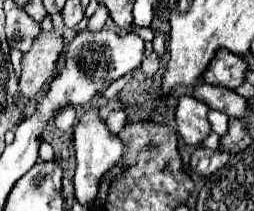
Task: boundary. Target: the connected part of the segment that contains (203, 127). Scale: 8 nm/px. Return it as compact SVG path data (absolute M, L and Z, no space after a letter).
M191 95L177 97L175 123L177 123L177 133L185 141L185 145L199 147L199 143L211 133L207 111L209 107L205 103L199 103Z

